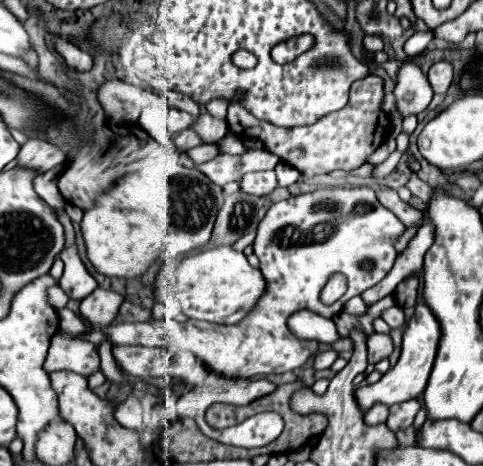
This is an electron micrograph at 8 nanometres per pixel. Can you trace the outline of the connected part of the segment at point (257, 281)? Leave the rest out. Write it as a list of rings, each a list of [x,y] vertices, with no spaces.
[[[214,247],[182,259],[174,269],[174,285],[186,317],[218,325],[240,323],[240,319],[244,319],[256,307],[256,301],[268,287],[260,269],[254,269],[246,257],[232,247]]]

